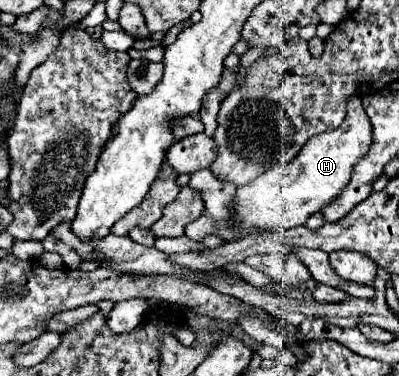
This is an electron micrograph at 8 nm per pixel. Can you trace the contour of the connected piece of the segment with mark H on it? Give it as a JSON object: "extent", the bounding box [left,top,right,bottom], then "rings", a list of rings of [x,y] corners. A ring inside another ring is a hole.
{"extent":[185,95,371,243],"rings":[[[355,95],[347,101],[347,117],[335,131],[319,133],[307,141],[307,145],[297,153],[293,161],[287,165],[275,165],[267,169],[267,173],[259,175],[255,181],[237,187],[235,193],[235,217],[239,217],[239,231],[237,229],[223,229],[213,217],[201,215],[193,223],[187,225],[185,235],[189,239],[203,239],[207,235],[217,235],[225,243],[237,241],[247,235],[247,231],[275,231],[275,229],[293,229],[307,221],[309,215],[321,211],[329,205],[341,189],[349,183],[353,165],[369,151],[371,147],[371,121],[361,105],[361,97]]]}

